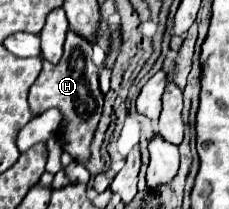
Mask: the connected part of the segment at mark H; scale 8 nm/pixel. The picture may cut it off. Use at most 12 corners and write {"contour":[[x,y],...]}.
{"contour":[[68,31],[60,65],[30,87],[34,115],[60,109],[62,147],[88,159],[104,97],[92,45]]}

